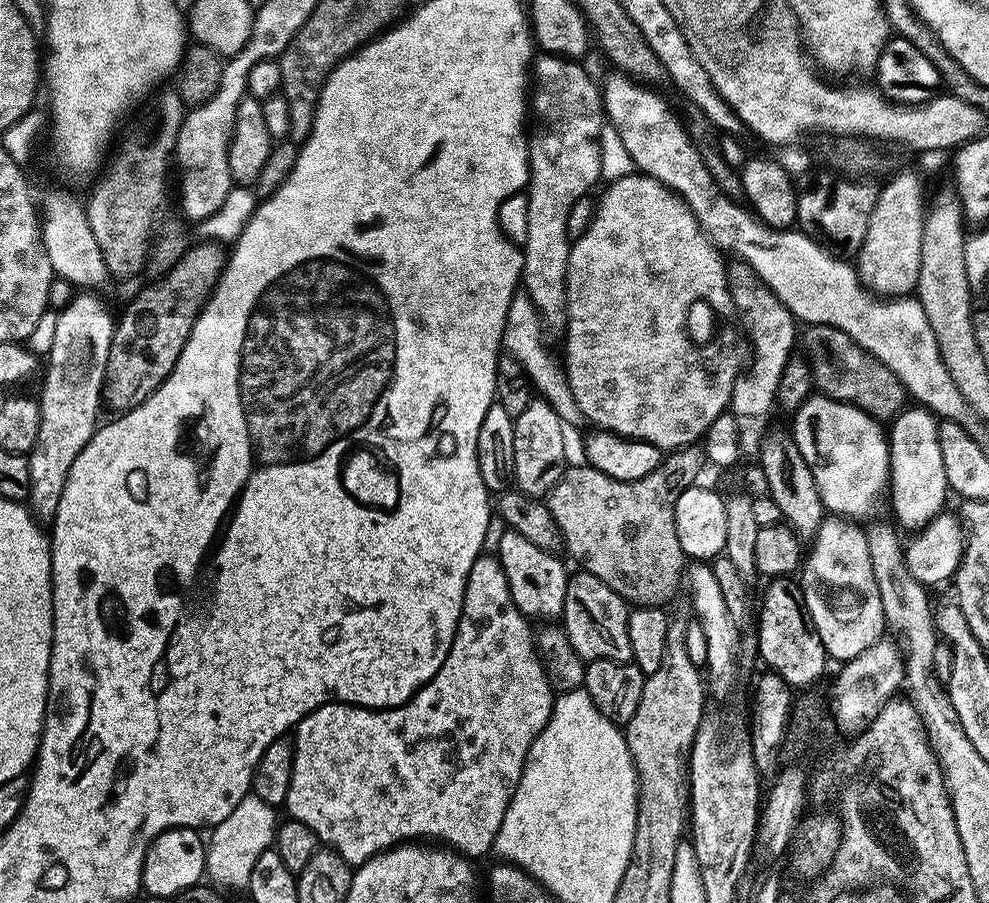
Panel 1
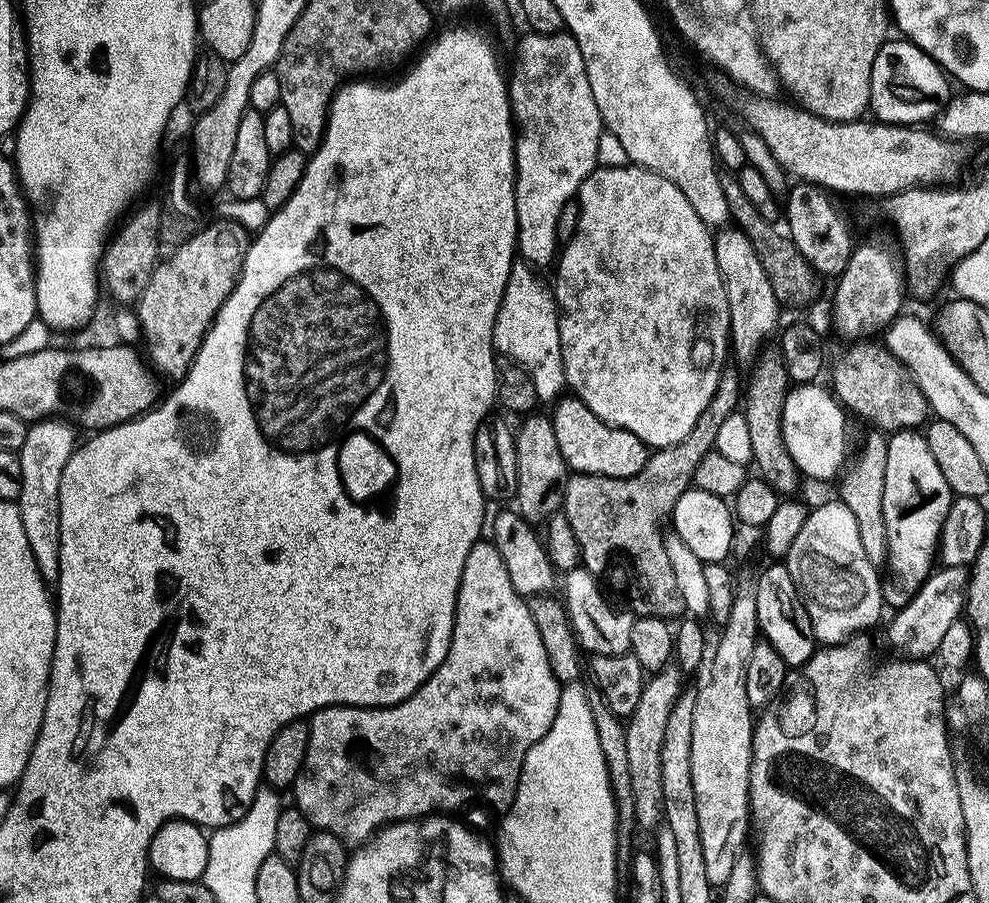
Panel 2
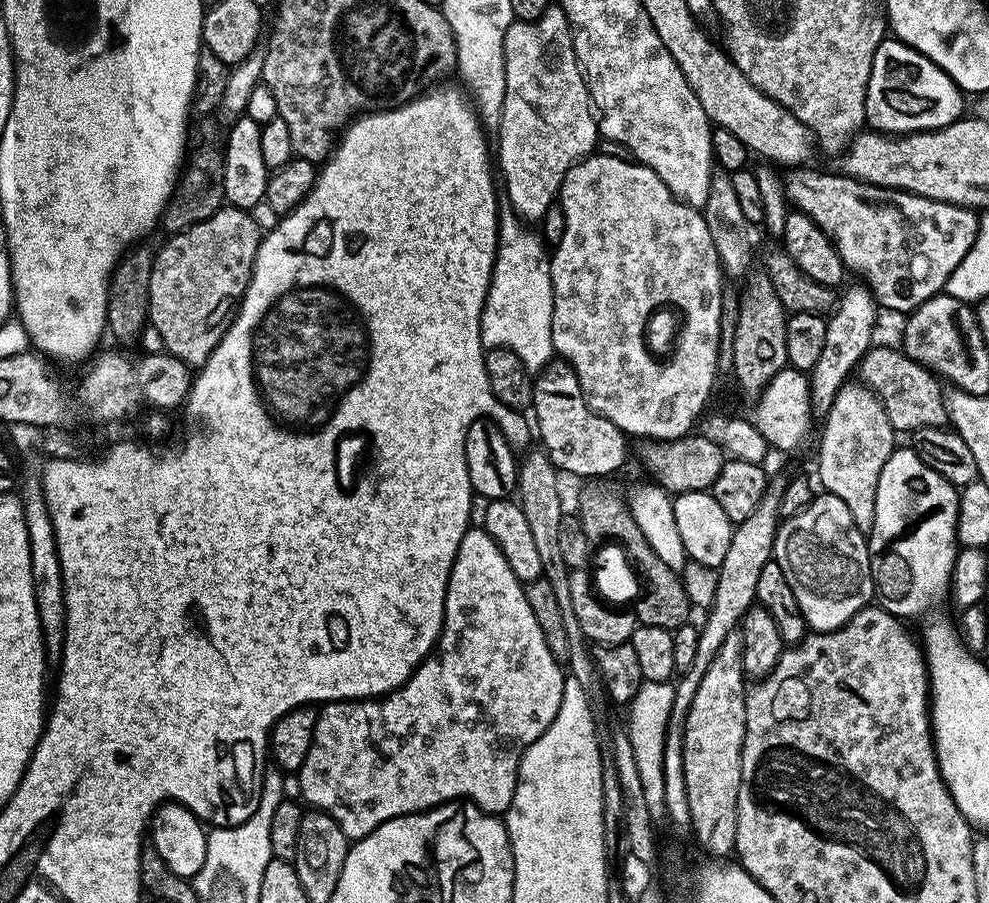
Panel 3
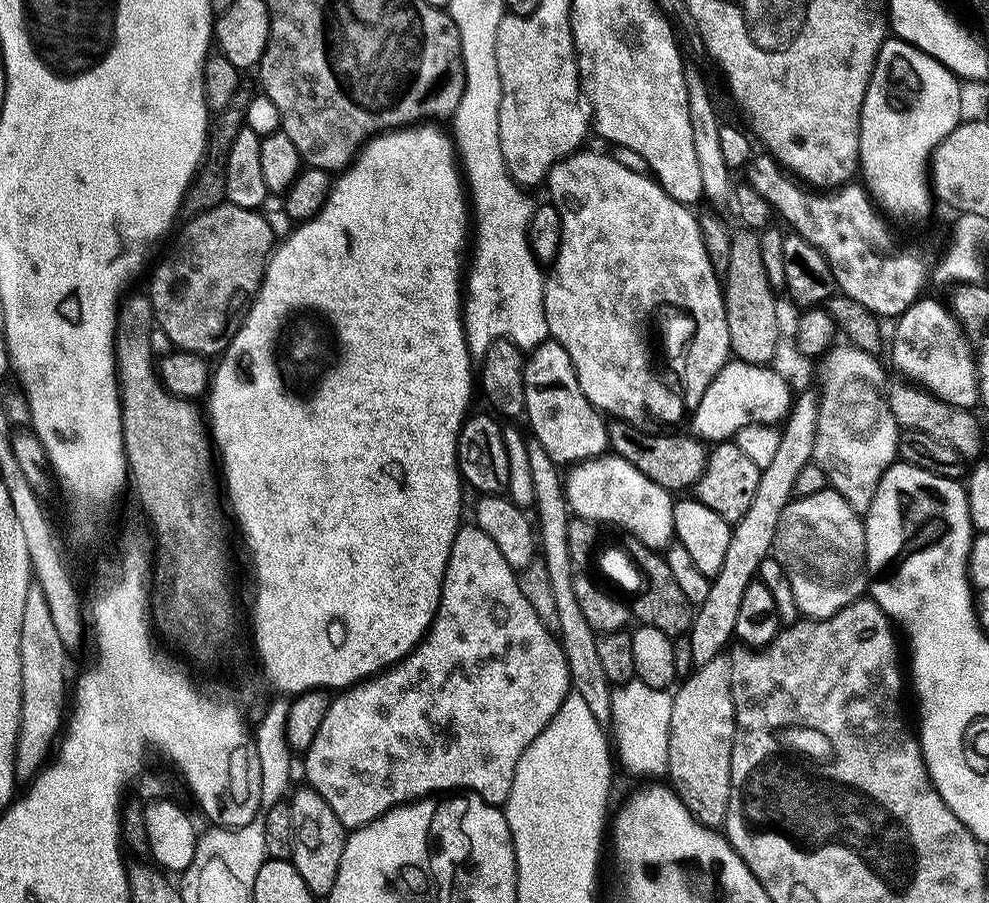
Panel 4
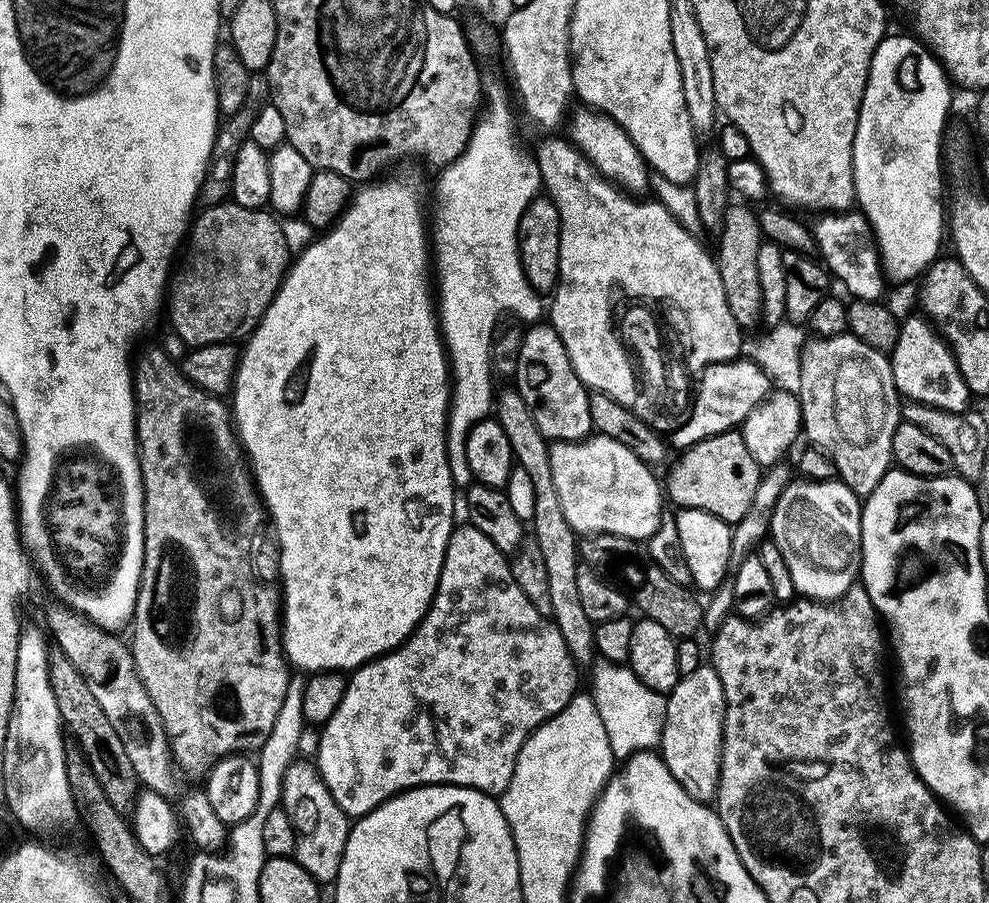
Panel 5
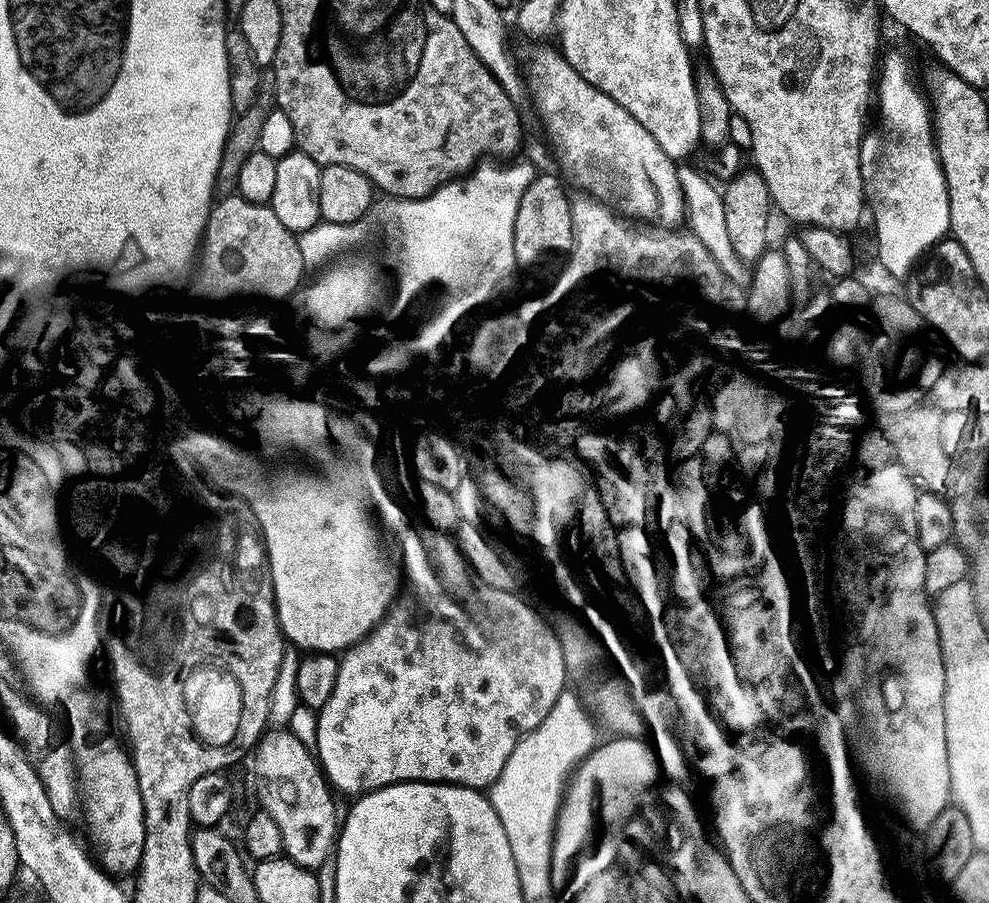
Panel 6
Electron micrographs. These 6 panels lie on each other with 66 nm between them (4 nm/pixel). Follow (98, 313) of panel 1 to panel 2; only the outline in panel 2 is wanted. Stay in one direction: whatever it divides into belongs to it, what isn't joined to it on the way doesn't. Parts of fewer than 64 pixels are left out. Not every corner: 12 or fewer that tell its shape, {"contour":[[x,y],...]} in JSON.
{"contour":[[60,418],[29,427],[16,505],[45,584],[60,583],[62,474]]}

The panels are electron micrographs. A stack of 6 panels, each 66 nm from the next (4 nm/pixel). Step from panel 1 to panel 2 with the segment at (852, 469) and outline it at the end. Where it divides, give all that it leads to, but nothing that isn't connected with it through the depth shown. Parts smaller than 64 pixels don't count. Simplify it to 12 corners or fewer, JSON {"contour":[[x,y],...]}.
{"contour":[[819,383],[784,399],[786,450],[812,480],[845,471],[849,413]]}

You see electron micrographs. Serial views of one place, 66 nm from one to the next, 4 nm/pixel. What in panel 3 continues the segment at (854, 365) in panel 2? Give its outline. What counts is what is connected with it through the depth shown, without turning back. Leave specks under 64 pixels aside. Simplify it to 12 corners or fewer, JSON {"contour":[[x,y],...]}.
{"contour":[[873,347],[858,376],[897,434],[949,427],[941,381],[899,347]]}

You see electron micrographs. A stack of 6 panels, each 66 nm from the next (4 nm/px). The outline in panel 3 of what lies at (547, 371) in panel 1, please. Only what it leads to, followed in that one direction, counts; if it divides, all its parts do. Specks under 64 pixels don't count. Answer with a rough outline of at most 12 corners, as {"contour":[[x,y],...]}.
{"contour":[[515,214],[482,314],[485,349],[556,356],[552,257]]}

